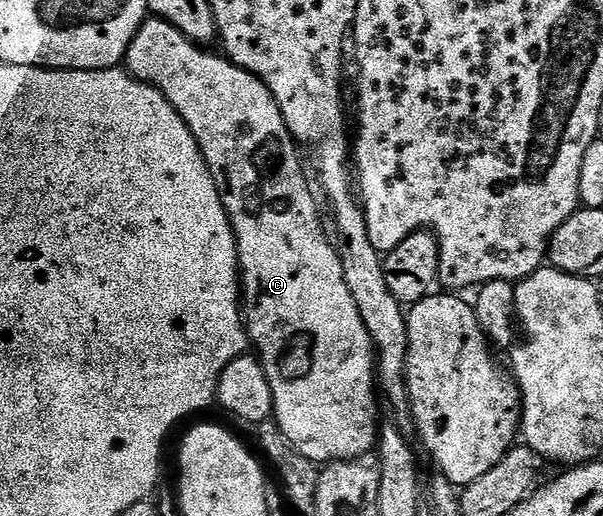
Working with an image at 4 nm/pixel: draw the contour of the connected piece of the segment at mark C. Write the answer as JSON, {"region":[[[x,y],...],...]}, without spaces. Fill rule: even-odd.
{"region":[[[150,17],[150,18],[147,18],[147,20],[146,20],[146,22],[145,22],[145,23],[143,23],[143,25],[142,25],[142,27],[141,27],[141,28],[140,28],[140,30],[138,30],[138,32],[137,32],[137,33],[136,33],[136,37],[135,37],[135,38],[134,38],[134,40],[133,40],[133,41],[132,41],[132,42],[131,42],[131,43],[130,43],[130,48],[128,48],[128,50],[127,50],[127,51],[126,51],[126,58],[125,58],[125,60],[124,60],[124,63],[125,63],[125,66],[126,66],[126,67],[127,67],[127,68],[128,68],[128,71],[129,71],[129,74],[131,74],[131,75],[133,75],[133,76],[134,76],[134,78],[136,78],[136,79],[138,79],[138,80],[139,80],[139,81],[140,81],[140,82],[141,82],[141,83],[149,83],[149,84],[150,84],[150,86],[152,86],[152,87],[154,87],[154,88],[156,88],[156,90],[157,90],[157,91],[160,91],[160,92],[161,92],[161,93],[162,93],[162,96],[164,96],[164,97],[165,97],[165,98],[166,98],[166,100],[168,100],[168,101],[169,101],[169,102],[170,102],[170,104],[172,104],[172,106],[173,106],[173,107],[174,107],[174,108],[175,108],[175,109],[176,109],[176,113],[180,113],[180,117],[181,117],[181,118],[182,118],[182,120],[184,120],[184,121],[185,121],[185,123],[186,123],[186,124],[187,124],[187,125],[188,125],[188,129],[189,129],[189,130],[190,130],[190,132],[191,132],[191,133],[192,133],[192,137],[196,137],[196,141],[197,141],[197,142],[198,142],[198,144],[199,144],[199,145],[200,145],[200,153],[201,153],[201,154],[202,154],[202,156],[203,156],[203,157],[204,157],[204,161],[205,161],[205,162],[206,162],[206,164],[207,164],[207,165],[208,165],[208,169],[209,169],[209,170],[210,170],[210,172],[211,172],[211,173],[212,173],[212,177],[213,177],[213,178],[214,178],[214,180],[215,180],[215,181],[216,181],[216,189],[217,189],[217,190],[218,190],[218,192],[219,192],[219,193],[220,193],[220,201],[224,201],[224,209],[225,209],[225,210],[226,210],[226,212],[227,212],[227,213],[228,213],[228,217],[229,217],[229,218],[230,218],[230,224],[231,224],[231,225],[232,225],[232,229],[233,229],[233,230],[234,230],[234,236],[235,236],[235,237],[236,237],[236,241],[237,241],[237,242],[238,242],[238,270],[239,270],[239,272],[240,272],[240,302],[241,302],[241,304],[242,304],[242,309],[243,309],[243,312],[244,312],[244,322],[245,322],[245,324],[246,324],[246,334],[247,334],[247,336],[248,336],[248,339],[249,339],[249,342],[250,342],[250,343],[251,343],[251,344],[252,344],[252,347],[253,347],[253,350],[254,350],[254,351],[255,351],[255,352],[256,352],[256,354],[257,354],[257,356],[258,356],[258,358],[259,358],[259,359],[261,359],[261,361],[262,361],[262,368],[263,368],[263,369],[264,369],[264,373],[265,373],[265,374],[266,374],[266,376],[267,376],[267,377],[268,377],[268,385],[269,385],[269,386],[270,386],[270,388],[271,388],[271,389],[272,389],[272,397],[273,397],[273,398],[274,398],[274,414],[273,414],[273,416],[272,416],[272,419],[273,419],[273,422],[275,422],[275,423],[277,423],[277,424],[278,424],[278,427],[279,427],[279,428],[280,428],[280,429],[281,429],[281,431],[282,431],[282,432],[283,432],[283,433],[284,433],[284,437],[285,437],[285,438],[286,438],[286,440],[288,440],[288,442],[289,442],[289,443],[290,443],[290,444],[291,444],[291,445],[292,445],[292,446],[294,446],[294,447],[295,447],[295,449],[297,449],[297,451],[298,451],[298,452],[299,452],[299,453],[300,453],[300,454],[301,454],[301,455],[302,455],[302,456],[303,456],[303,457],[304,457],[304,458],[305,458],[305,459],[310,459],[310,460],[312,460],[312,461],[313,461],[313,462],[314,462],[314,464],[316,464],[316,465],[325,465],[325,464],[327,464],[327,463],[333,463],[333,462],[335,462],[335,461],[354,461],[354,460],[357,460],[357,459],[358,459],[358,458],[359,458],[359,457],[366,457],[366,454],[368,454],[368,453],[369,453],[369,451],[370,451],[370,454],[371,454],[371,452],[373,452],[373,451],[374,451],[374,450],[375,450],[375,447],[376,447],[376,444],[377,444],[377,441],[378,441],[378,432],[379,432],[379,430],[380,430],[380,422],[379,422],[379,423],[378,423],[378,399],[379,399],[379,403],[380,403],[380,395],[379,395],[379,392],[378,392],[378,391],[377,391],[377,390],[376,390],[376,352],[375,352],[375,349],[374,349],[374,342],[372,342],[372,340],[371,340],[371,339],[370,339],[370,338],[369,338],[369,337],[368,337],[368,329],[364,329],[364,321],[363,321],[363,320],[362,320],[362,318],[361,318],[361,317],[360,317],[360,309],[356,309],[356,301],[352,301],[352,293],[348,293],[348,281],[344,281],[344,269],[343,269],[343,268],[342,268],[342,266],[341,266],[341,265],[340,265],[340,257],[339,257],[339,256],[338,256],[338,249],[337,249],[337,246],[335,246],[335,244],[334,244],[334,243],[333,243],[333,242],[331,242],[331,240],[330,240],[330,243],[329,243],[329,241],[328,241],[328,240],[326,240],[326,231],[325,231],[325,229],[324,229],[324,228],[322,228],[322,219],[321,219],[321,217],[320,217],[320,216],[318,216],[318,203],[317,203],[317,201],[316,201],[316,200],[314,200],[314,191],[315,191],[315,188],[314,188],[314,187],[313,187],[313,186],[312,186],[312,183],[311,183],[311,187],[312,187],[312,188],[310,188],[310,183],[309,183],[309,181],[308,181],[308,180],[306,180],[306,175],[305,175],[305,173],[304,173],[304,172],[302,172],[302,159],[301,159],[301,157],[300,157],[300,156],[298,156],[298,150],[300,150],[300,147],[299,147],[299,144],[298,144],[298,143],[297,143],[297,142],[296,142],[296,140],[295,140],[295,138],[294,138],[294,136],[293,136],[293,135],[291,135],[291,133],[290,133],[290,130],[289,130],[289,129],[288,129],[288,125],[287,125],[287,124],[286,124],[286,122],[285,122],[285,121],[284,121],[284,117],[283,117],[283,116],[282,116],[282,114],[281,114],[281,113],[280,113],[280,109],[279,109],[279,108],[278,108],[278,106],[277,106],[277,105],[276,105],[276,101],[275,101],[275,100],[274,100],[274,98],[273,98],[273,97],[272,97],[272,93],[271,93],[271,92],[270,92],[270,90],[268,90],[268,88],[267,88],[267,87],[266,87],[266,86],[265,86],[265,85],[264,85],[264,84],[263,84],[263,83],[262,83],[262,82],[260,82],[260,81],[259,81],[259,79],[258,79],[258,78],[257,78],[257,77],[255,77],[255,75],[253,75],[253,74],[252,74],[252,73],[248,73],[248,72],[247,72],[247,71],[246,71],[246,70],[245,70],[245,69],[244,69],[244,68],[242,68],[242,67],[237,67],[237,65],[236,65],[236,64],[235,64],[235,63],[231,63],[231,62],[230,62],[230,60],[229,60],[229,59],[227,59],[227,58],[226,58],[226,56],[225,56],[225,54],[222,54],[222,53],[217,53],[217,54],[218,54],[218,55],[213,55],[213,53],[212,53],[212,52],[210,52],[210,49],[207,49],[207,48],[206,48],[206,47],[205,47],[205,46],[202,46],[202,45],[199,45],[199,44],[196,44],[196,43],[193,43],[193,41],[192,41],[192,40],[191,40],[191,39],[186,39],[186,38],[185,38],[185,37],[184,37],[184,33],[180,33],[180,29],[176,29],[176,28],[175,28],[175,27],[173,27],[173,26],[172,26],[172,25],[168,25],[168,21],[164,21],[164,20],[163,20],[163,19],[156,19],[156,18],[153,18],[153,17]]]}

